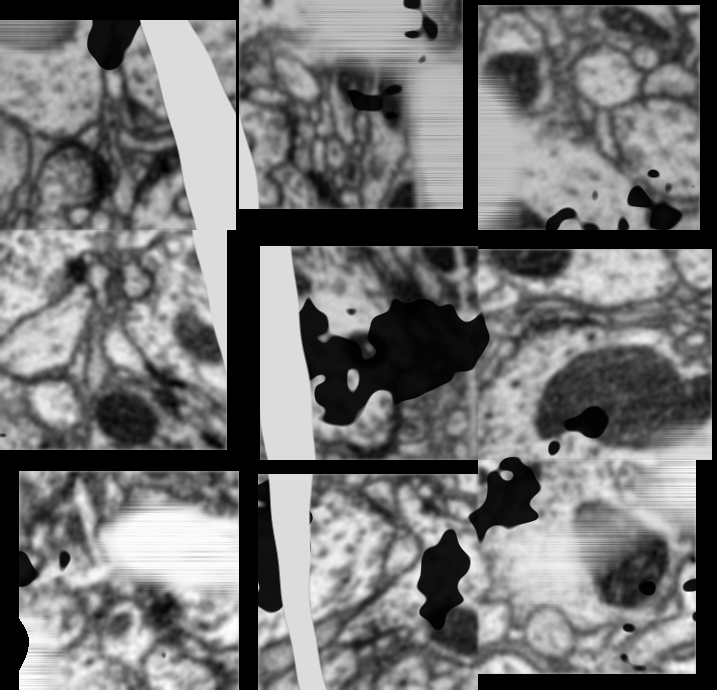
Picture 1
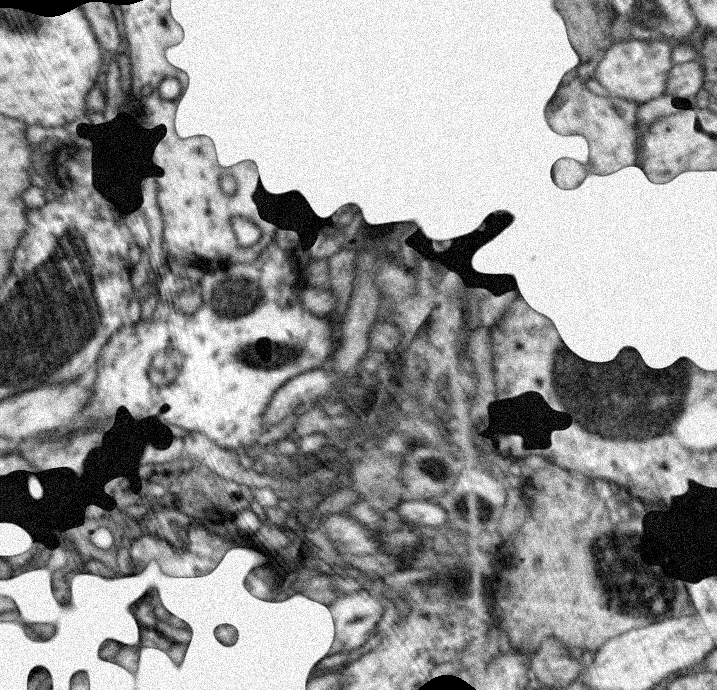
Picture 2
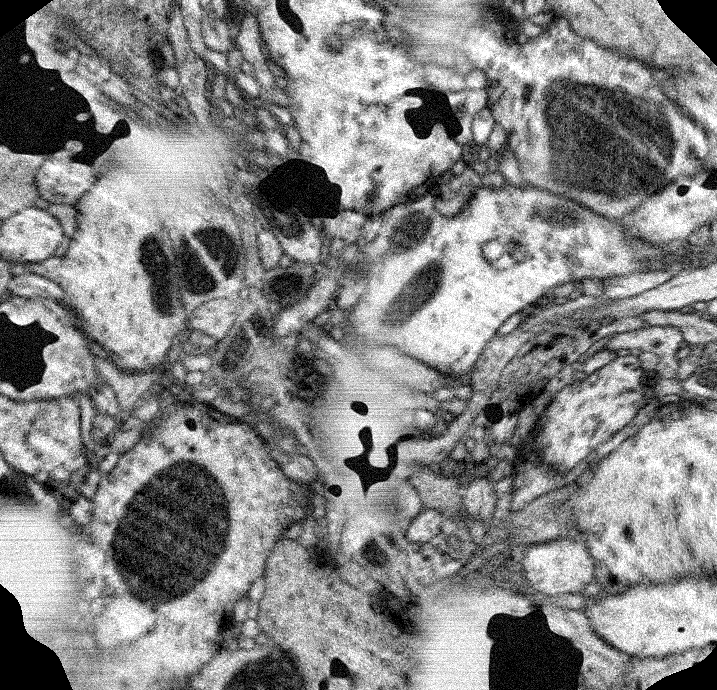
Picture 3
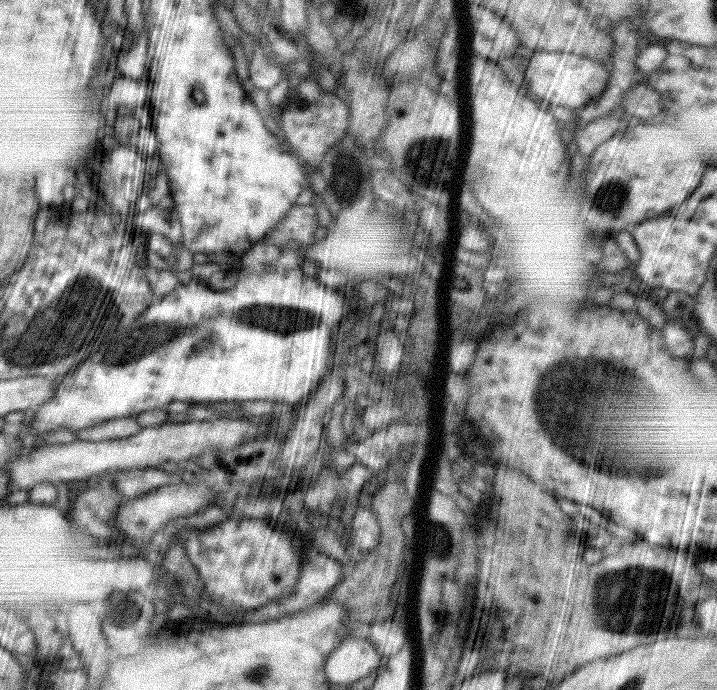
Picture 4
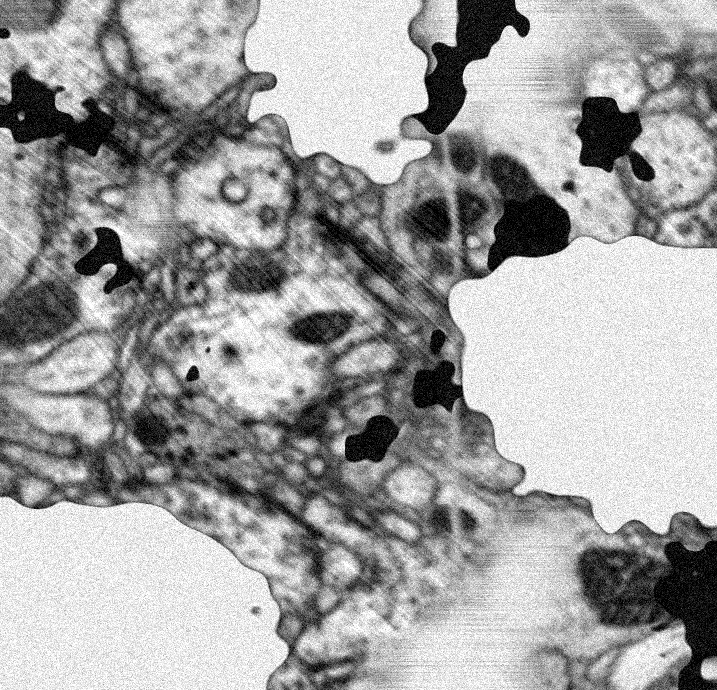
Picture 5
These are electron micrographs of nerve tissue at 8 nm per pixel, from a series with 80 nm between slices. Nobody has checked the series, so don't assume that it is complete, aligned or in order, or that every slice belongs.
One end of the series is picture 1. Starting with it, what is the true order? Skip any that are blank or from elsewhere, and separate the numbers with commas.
1, 5, 2, 3, 4

